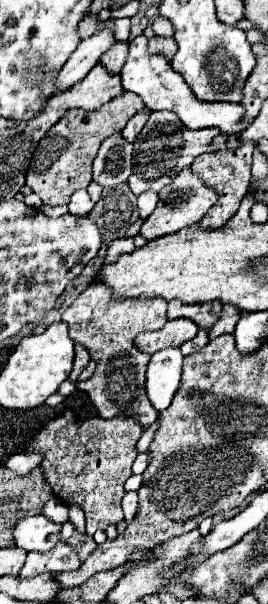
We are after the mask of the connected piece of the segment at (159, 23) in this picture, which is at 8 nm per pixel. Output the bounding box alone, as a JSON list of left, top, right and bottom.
[152,16,174,38]

